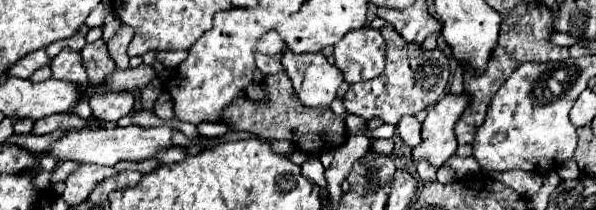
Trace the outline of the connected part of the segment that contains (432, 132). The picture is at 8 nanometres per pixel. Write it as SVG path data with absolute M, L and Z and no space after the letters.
M447 94L435 106L429 108L429 114L423 122L421 138L423 142L413 148L413 162L425 158L431 166L441 168L447 158L451 158L457 150L457 140L453 134L453 126L465 110L469 98L465 94L451 96Z

